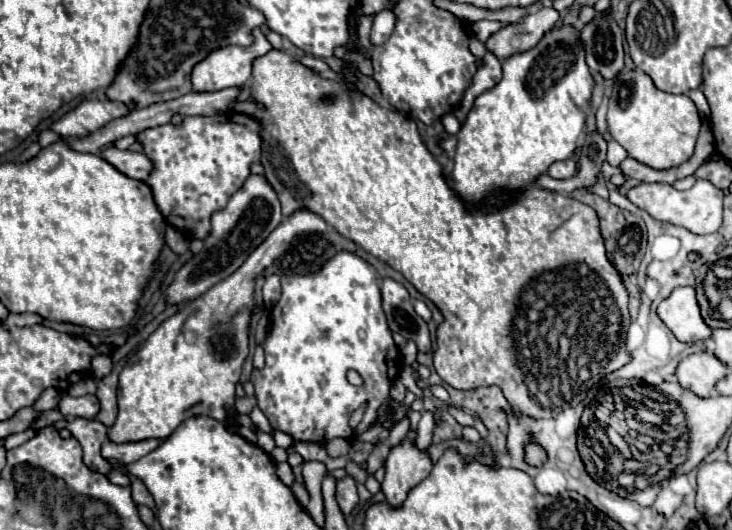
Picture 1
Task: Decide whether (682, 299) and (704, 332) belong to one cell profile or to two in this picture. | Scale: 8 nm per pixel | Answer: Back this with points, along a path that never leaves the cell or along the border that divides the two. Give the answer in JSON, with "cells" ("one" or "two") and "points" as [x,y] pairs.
{"cells":"one","points":[[695,316]]}

